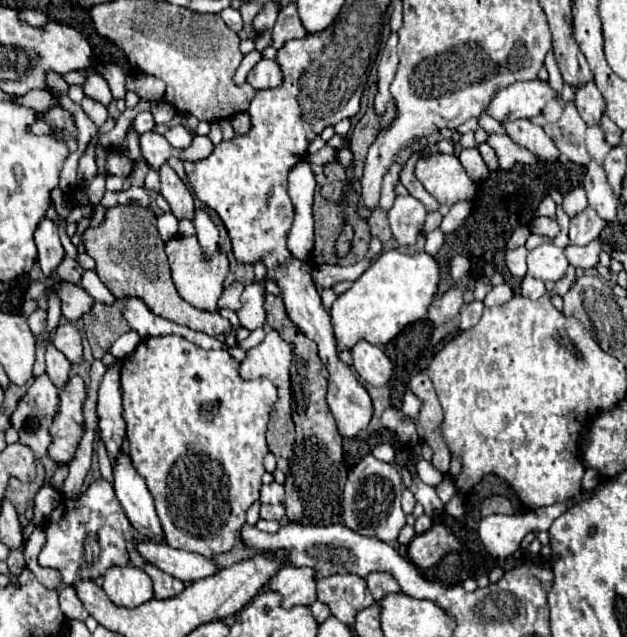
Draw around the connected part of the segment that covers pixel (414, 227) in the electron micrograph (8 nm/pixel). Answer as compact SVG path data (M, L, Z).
M411 194L397 196L393 208L389 210L389 226L393 238L401 246L415 246L417 238L421 236L425 216L425 206L417 198L413 198Z

